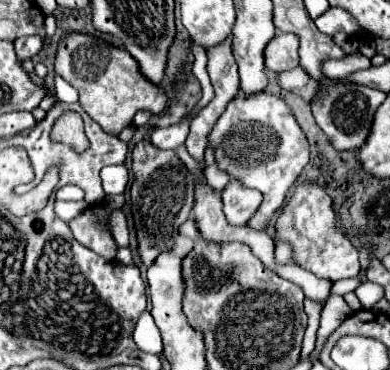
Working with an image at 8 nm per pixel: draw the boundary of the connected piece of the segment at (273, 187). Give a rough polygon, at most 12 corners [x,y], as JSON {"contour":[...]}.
{"contour":[[233,97],[209,133],[215,163],[263,193],[267,231],[309,163],[281,97]]}

